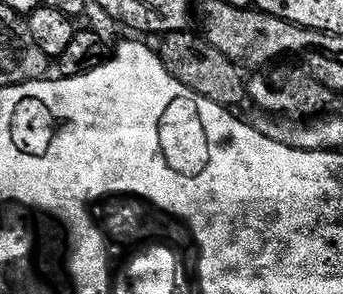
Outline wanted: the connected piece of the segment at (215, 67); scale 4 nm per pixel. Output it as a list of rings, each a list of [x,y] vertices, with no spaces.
[[[182,32],[179,34],[167,34],[160,39],[159,53],[161,63],[187,88],[191,88],[199,96],[211,100],[215,104],[226,108],[237,108],[237,105],[247,98],[247,78],[242,67],[231,61],[223,52],[219,52],[209,42],[197,38],[193,32]]]

